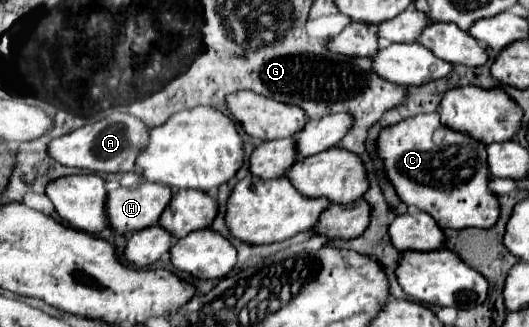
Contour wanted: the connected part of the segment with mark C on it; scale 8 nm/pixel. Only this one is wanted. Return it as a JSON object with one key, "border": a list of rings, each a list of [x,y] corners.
{"border":[[[440,113],[416,115],[384,129],[378,139],[378,155],[400,199],[408,207],[412,205],[432,215],[442,229],[488,229],[498,221],[500,203],[488,187],[486,145],[442,125]]]}

